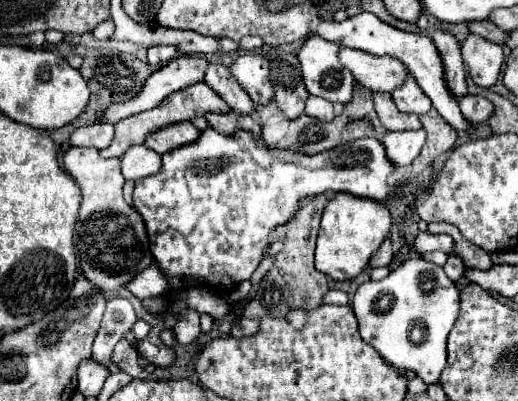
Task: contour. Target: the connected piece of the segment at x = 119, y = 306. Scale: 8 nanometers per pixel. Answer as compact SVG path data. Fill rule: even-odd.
M109 297L107 311L103 315L97 339L93 343L93 357L97 363L105 365L109 373L119 373L119 367L111 361L113 347L125 333L131 331L133 323L137 321L133 305L123 297Z

